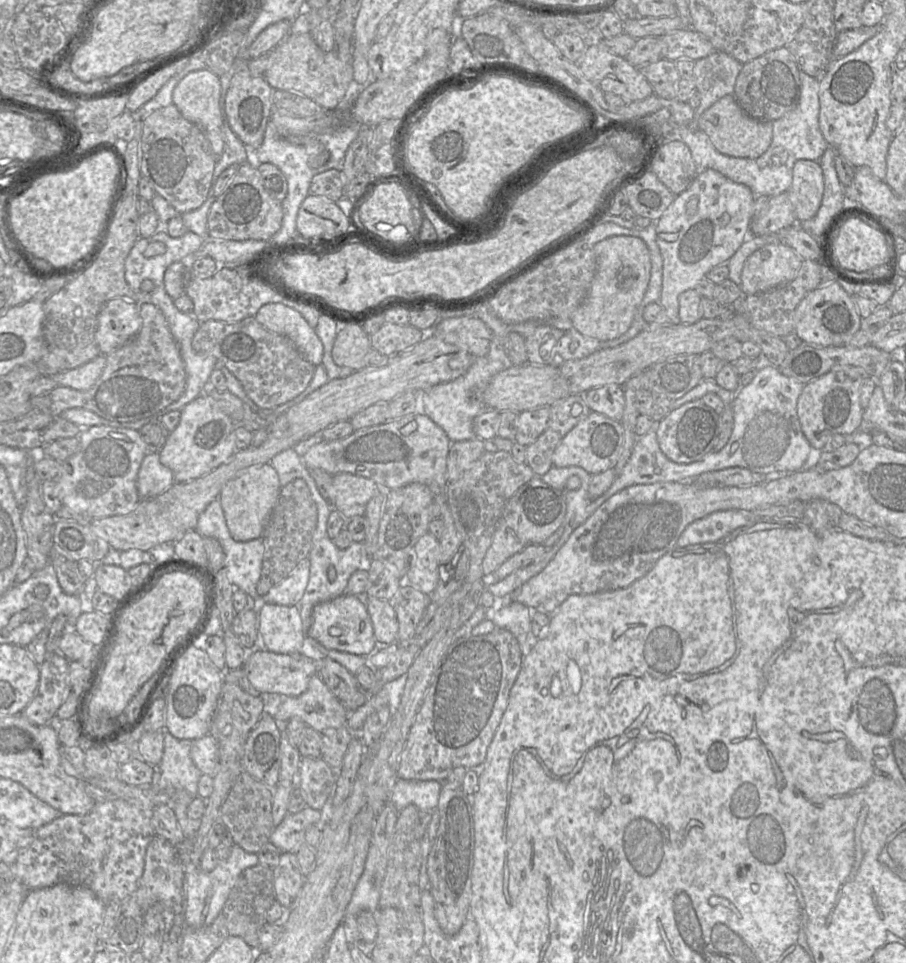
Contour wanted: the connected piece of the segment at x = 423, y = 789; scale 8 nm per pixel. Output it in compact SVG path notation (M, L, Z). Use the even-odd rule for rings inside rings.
M398 778L389 802L398 811L413 804L421 811L432 812L437 809L439 795L445 782L447 781Z

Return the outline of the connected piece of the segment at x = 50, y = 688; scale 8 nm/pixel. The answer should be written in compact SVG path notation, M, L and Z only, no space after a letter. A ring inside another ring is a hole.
M61 653L47 654L40 668L40 681L34 698L21 713L30 723L48 724L64 700L70 661Z

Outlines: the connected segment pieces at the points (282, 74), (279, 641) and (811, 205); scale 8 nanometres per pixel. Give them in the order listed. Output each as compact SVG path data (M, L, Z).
M288 34L273 49L273 62L264 74L273 90L299 93L317 103L325 111L335 111L353 81L352 62L342 62L334 49L323 52L310 34Z
M265 603L257 614L263 648L277 654L300 654L306 634L297 606Z
M797 160L793 166L792 184L787 193L793 205L796 222L815 216L824 193L823 171L819 161Z

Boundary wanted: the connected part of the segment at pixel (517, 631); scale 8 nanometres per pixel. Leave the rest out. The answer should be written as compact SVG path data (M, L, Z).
M511 601L498 610L487 610L487 618L496 627L511 632L520 646L524 644L531 630L532 610L527 606Z

